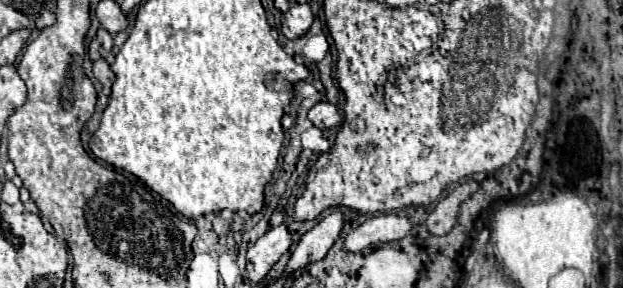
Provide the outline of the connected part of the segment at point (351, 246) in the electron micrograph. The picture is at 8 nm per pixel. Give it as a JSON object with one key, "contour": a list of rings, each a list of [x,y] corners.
{"contour":[[[397,213],[373,215],[345,237],[343,249],[349,253],[357,253],[375,243],[397,241],[397,239],[403,239],[405,235],[409,235],[411,227],[413,227],[411,219],[397,215]]]}

